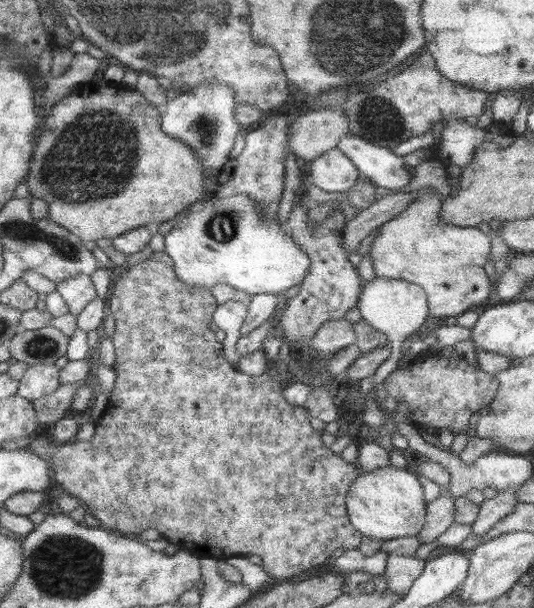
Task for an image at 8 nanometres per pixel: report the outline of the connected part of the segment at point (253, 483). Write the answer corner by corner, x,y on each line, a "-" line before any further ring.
153,251
146,260
131,265
113,284
113,293
107,306
107,311
115,319
115,331
111,338
117,356
114,364
117,379
112,396
108,398
108,408
97,422
95,436
90,442
57,443
50,439
48,433
38,432
24,444
49,463
50,476
63,485
68,495
80,500
87,512
100,520
101,527
135,537
139,537
147,528
155,528
169,543
180,549
187,549
198,557
221,559
232,555
253,554
261,558
262,567
267,574
282,580
298,575
311,566
323,564
337,548
345,551
359,548
363,535
353,527
346,512
346,494
350,484
359,475
358,466
345,461
341,454
333,453
323,444
322,433
314,430
311,425
313,417
310,412
304,406
290,404
284,396
285,386
275,382
269,372
263,372
260,376
248,376
236,370
225,359
222,343
217,341
215,332
209,329
217,307
211,290
195,283
189,285
177,277
173,259
165,251

